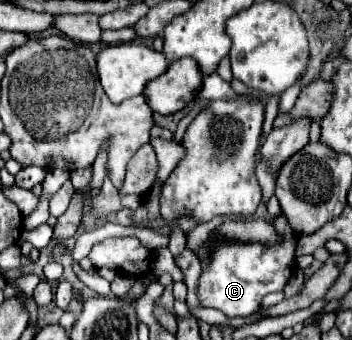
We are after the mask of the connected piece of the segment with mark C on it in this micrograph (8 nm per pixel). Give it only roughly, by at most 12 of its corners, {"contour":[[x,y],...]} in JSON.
{"contour":[[294,232],[284,242],[220,242],[200,248],[202,306],[250,316],[286,286]]}

